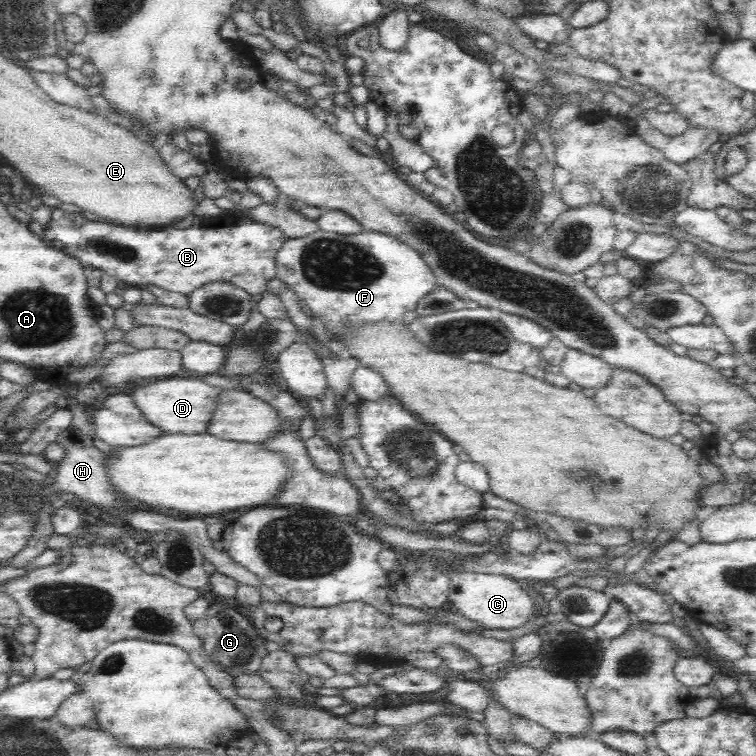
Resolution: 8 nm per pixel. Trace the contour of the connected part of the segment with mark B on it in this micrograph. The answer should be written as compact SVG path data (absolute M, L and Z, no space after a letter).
M53 209L50 224L43 238L51 247L64 251L68 256L80 261L80 264L87 269L98 268L120 282L130 284L131 287L146 288L152 285L184 296L189 296L198 288L213 282L226 282L251 295L262 294L266 290L266 284L277 275L276 255L288 239L290 238L279 228L258 222L248 216L243 216L241 220L230 226L195 227L186 220L166 230L146 230L146 228L102 223L94 218L88 220L78 213L68 213L61 209Z

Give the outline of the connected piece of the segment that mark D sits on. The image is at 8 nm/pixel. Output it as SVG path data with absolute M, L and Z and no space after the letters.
M180 374L154 383L145 382L138 388L133 387L131 395L144 418L162 432L202 434L216 406L216 398L220 390L193 375Z

